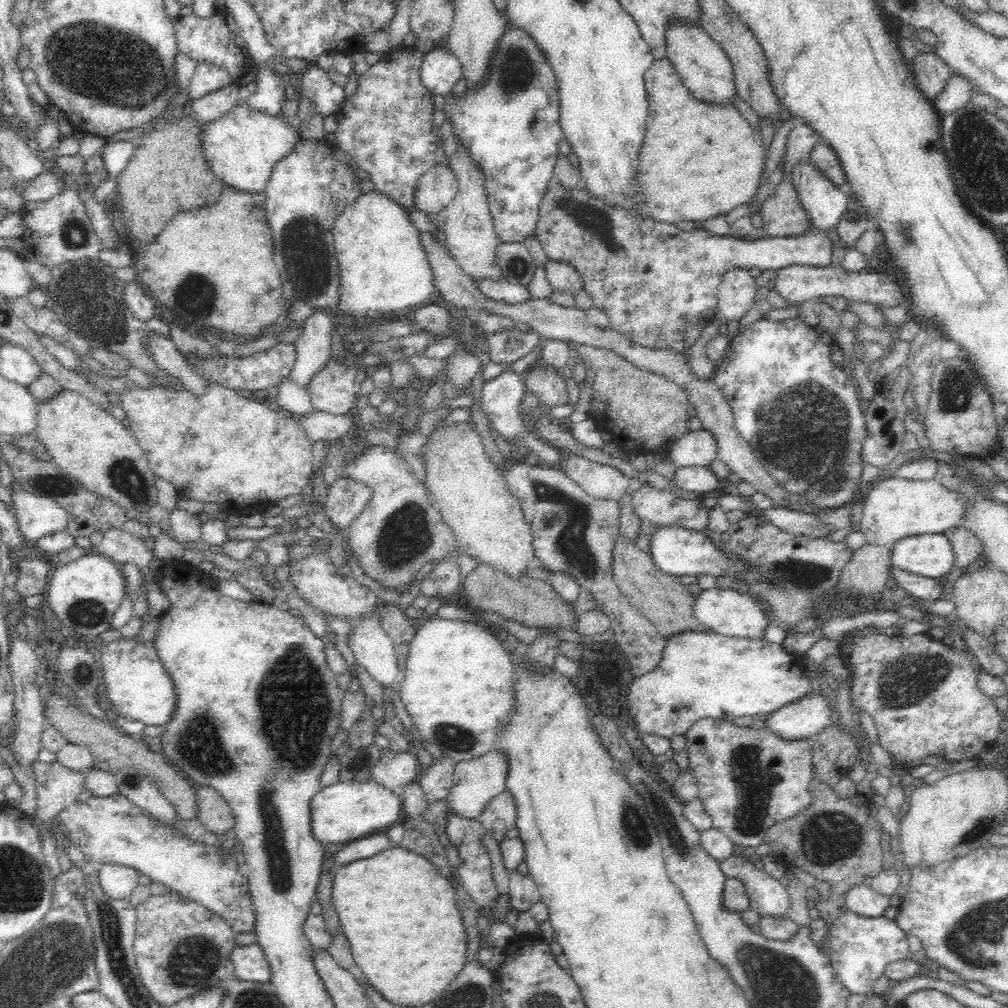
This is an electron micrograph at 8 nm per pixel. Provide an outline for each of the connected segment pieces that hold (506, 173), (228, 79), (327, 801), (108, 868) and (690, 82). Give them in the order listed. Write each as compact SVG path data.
M509 25L494 56L492 56L492 62L490 62L490 71L488 74L488 80L486 84L478 90L478 92L465 92L464 96L454 97L452 92L445 96L444 100L444 109L442 111L442 118L449 118L452 122L452 131L456 135L462 137L462 143L466 147L470 147L470 153L474 157L474 161L482 167L484 175L486 175L486 194L488 195L488 206L489 210L492 213L493 224L496 230L496 237L500 243L504 242L524 242L528 236L535 234L536 224L538 222L538 205L540 204L540 199L543 196L545 188L551 182L553 177L553 166L556 162L556 157L558 154L558 145L562 140L562 129L560 126L560 95L558 94L560 90L560 85L558 85L558 79L556 79L556 73L552 69L548 57L544 54L544 51L540 49L540 45L536 43L536 40L532 38L532 35L529 35L525 30L518 28L516 26Z
M198 63L198 68L191 76L189 86L186 88L187 101L218 92L220 88L230 86L235 82L235 78L228 69L210 63Z
M376 779L365 781L336 781L328 788L321 788L312 798L312 833L320 841L344 842L365 834L372 834L385 826L398 824L403 819L402 795L382 785Z
M102 863L97 868L97 877L104 894L114 900L128 898L139 883L139 872L121 864Z
M672 24L666 32L666 56L677 70L689 96L709 106L734 106L737 90L731 60L703 28Z

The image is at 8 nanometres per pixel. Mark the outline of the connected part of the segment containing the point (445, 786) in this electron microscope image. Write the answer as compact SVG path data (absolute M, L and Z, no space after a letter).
M444 757L443 760L434 761L431 767L419 774L418 781L422 785L425 804L428 807L445 800L448 796L453 785L455 764Z

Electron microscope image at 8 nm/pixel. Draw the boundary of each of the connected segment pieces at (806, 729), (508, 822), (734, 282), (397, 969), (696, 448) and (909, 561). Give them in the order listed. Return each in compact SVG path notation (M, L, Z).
M822 692L772 712L764 724L770 733L786 741L815 738L832 721L829 703Z
M506 789L487 803L484 812L477 819L481 830L490 833L498 843L502 843L508 831L517 828L516 818L518 818L516 797Z
M728 269L717 292L719 317L740 321L754 306L756 294L755 278L750 277L747 269Z
M390 846L378 851L368 858L361 858L342 867L336 866L334 874L334 884L332 886L332 898L336 912L339 914L340 928L348 936L352 944L351 957L355 964L355 969L361 971L362 975L370 981L370 984L384 994L386 999L396 1005L420 1007L428 1002L432 1002L441 992L444 992L448 985L456 979L456 976L463 970L466 964L466 952L468 952L468 938L466 929L460 915L460 910L456 906L456 897L452 884L446 879L438 867L428 859L402 846Z
M702 429L684 434L665 453L676 467L680 465L709 465L717 458L716 435Z
M944 533L907 536L892 545L893 568L927 577L946 576L954 566L954 549Z

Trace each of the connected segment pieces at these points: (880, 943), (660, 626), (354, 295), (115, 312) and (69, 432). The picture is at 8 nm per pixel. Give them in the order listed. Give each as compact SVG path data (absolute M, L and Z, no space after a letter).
M844 911L836 920L824 924L824 928L816 928L814 934L822 934L827 940L825 949L837 976L844 986L854 994L867 996L872 994L876 978L885 972L890 962L911 956L907 934L900 928L896 919L886 916L863 917L852 911Z
M624 536L618 538L614 548L614 562L612 562L614 580L621 595L628 599L633 609L653 624L654 628L670 639L682 632L707 632L709 629L694 616L696 598L690 594L686 586L678 581L679 576L662 572L651 555L638 549L628 542Z
M376 189L368 192L360 191L358 196L340 212L333 226L333 242L343 286L338 310L344 314L366 314L366 318L372 318L369 314L374 312L377 313L375 317L390 316L415 304L431 302L430 296L438 291L435 273L430 267L421 234L408 216L404 205L392 199L390 195Z
M100 259L70 260L55 264L49 268L50 282L43 290L48 296L46 307L51 308L56 316L68 325L78 336L90 341L94 349L105 349L126 358L135 368L140 369L147 376L154 375L158 379L156 385L170 389L182 389L167 378L156 362L150 357L143 342L143 330L150 329L159 335L169 337L170 327L166 322L152 318L152 320L138 320L124 301L126 284L117 278L115 268L106 266Z
M63 389L58 396L48 402L38 402L38 426L36 437L44 443L53 462L60 471L75 478L90 492L111 499L122 509L148 513L158 504L158 486L150 468L150 461L135 436L126 429L122 422L110 415L104 408L94 405L87 397L74 391Z

